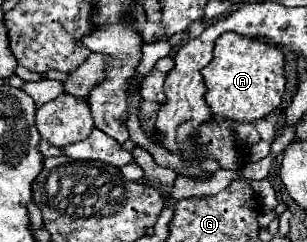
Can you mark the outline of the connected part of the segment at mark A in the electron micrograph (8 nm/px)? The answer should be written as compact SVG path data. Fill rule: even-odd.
M224 33L216 39L214 57L202 69L206 83L206 103L214 115L244 123L258 121L272 113L284 95L284 55L282 51L262 39L250 39L238 33Z

